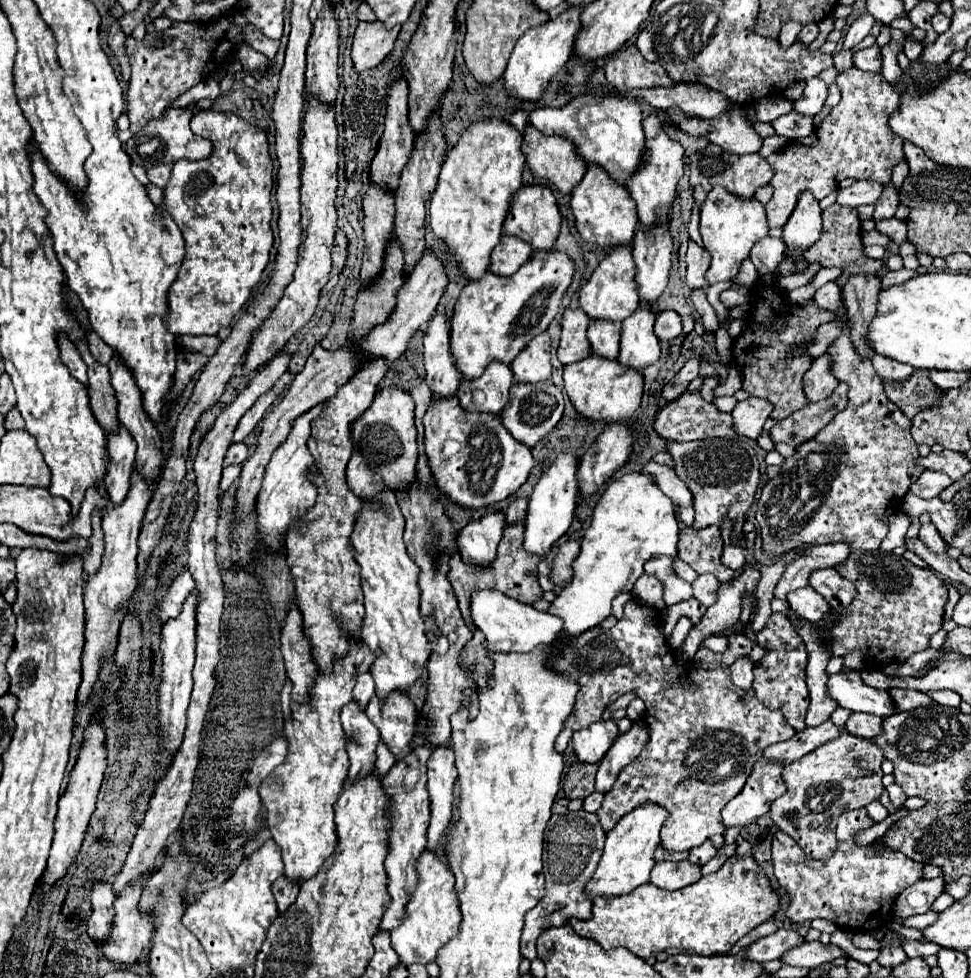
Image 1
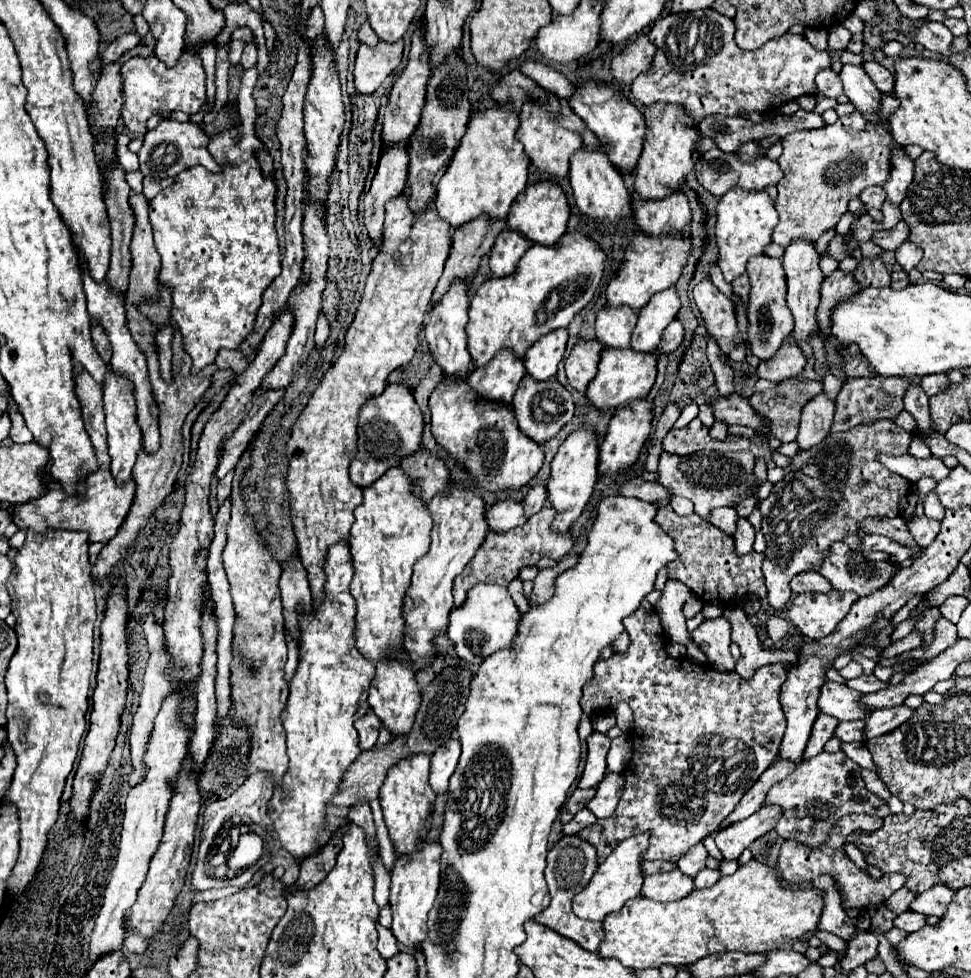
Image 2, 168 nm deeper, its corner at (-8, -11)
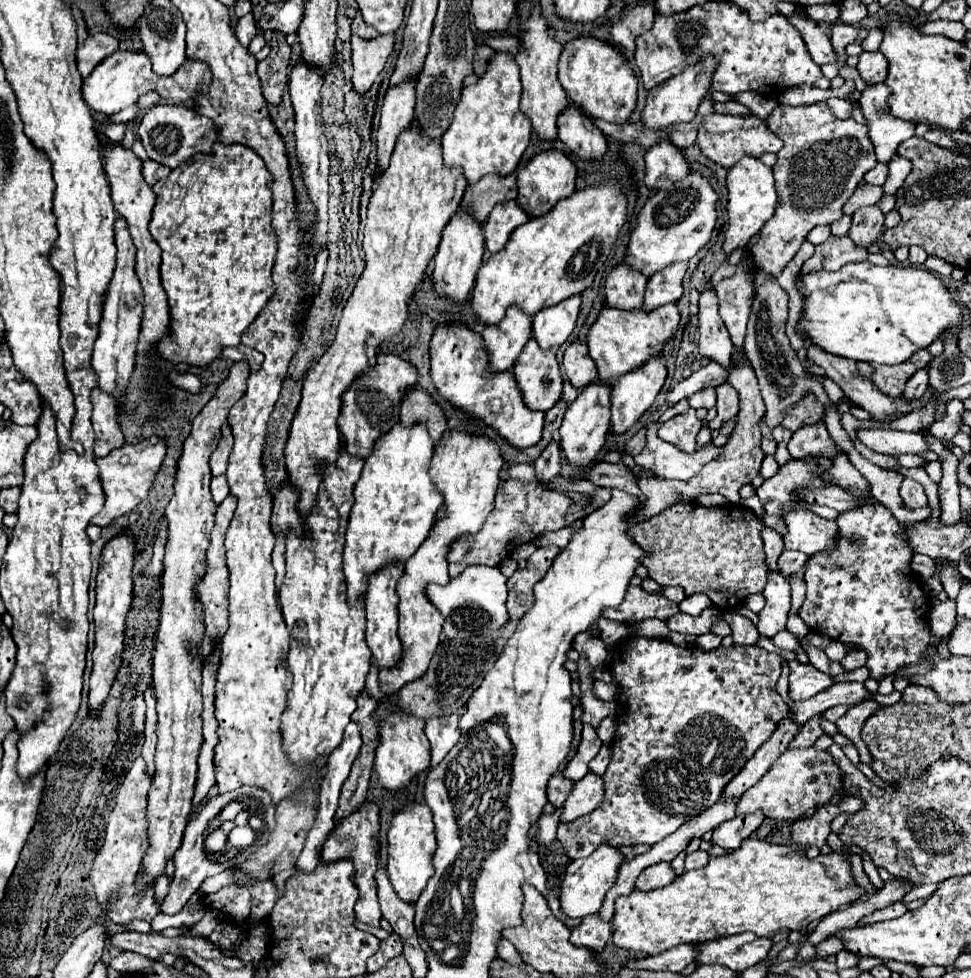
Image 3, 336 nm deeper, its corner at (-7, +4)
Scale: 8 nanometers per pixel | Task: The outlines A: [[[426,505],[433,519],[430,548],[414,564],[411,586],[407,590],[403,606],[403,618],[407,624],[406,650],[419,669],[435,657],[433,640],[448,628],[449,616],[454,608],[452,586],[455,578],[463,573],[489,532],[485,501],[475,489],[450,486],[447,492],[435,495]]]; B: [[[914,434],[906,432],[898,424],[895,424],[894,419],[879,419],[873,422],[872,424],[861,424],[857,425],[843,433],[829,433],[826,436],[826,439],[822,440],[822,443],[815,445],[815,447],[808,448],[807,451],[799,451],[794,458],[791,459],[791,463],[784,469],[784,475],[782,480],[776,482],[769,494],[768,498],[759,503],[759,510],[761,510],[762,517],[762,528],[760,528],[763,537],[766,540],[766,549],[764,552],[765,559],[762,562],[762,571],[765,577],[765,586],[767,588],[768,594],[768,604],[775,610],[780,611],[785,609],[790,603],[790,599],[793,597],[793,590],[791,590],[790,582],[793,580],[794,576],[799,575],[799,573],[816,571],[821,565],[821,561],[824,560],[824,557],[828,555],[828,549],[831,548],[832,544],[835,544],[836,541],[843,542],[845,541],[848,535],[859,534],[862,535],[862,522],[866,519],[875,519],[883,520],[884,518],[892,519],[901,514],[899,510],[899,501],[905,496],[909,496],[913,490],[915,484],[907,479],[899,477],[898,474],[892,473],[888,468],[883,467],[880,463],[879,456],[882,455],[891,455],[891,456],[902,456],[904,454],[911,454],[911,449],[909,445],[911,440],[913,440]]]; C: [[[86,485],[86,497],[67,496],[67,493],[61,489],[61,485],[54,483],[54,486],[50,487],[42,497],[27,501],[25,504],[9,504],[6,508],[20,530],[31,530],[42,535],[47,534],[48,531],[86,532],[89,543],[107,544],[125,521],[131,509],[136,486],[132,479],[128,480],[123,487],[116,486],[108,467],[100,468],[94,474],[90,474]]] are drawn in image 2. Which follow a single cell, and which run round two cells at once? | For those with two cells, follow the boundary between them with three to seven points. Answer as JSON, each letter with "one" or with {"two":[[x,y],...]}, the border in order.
{"A":"one","B":"one","C":"one"}

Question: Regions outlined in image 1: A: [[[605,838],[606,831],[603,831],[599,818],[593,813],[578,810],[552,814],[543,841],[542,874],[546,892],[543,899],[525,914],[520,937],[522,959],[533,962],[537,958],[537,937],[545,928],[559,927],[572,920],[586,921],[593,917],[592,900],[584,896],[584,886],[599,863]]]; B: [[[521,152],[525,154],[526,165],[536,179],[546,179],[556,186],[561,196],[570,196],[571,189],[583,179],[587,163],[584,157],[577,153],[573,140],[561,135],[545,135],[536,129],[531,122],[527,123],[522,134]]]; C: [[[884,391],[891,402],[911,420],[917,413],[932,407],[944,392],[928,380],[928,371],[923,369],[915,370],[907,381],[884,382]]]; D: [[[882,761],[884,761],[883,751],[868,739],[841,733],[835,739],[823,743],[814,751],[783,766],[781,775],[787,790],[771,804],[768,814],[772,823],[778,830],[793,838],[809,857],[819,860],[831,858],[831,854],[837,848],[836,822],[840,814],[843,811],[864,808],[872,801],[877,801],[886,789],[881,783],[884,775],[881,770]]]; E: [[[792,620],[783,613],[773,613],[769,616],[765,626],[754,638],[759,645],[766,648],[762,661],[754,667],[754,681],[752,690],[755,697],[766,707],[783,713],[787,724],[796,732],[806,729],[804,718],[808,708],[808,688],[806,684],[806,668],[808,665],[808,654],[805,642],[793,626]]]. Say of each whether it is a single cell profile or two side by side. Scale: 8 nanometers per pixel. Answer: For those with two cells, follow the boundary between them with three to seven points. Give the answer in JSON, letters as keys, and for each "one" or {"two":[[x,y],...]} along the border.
{"A":"one","B":"one","C":"one","D":"one","E":"one"}

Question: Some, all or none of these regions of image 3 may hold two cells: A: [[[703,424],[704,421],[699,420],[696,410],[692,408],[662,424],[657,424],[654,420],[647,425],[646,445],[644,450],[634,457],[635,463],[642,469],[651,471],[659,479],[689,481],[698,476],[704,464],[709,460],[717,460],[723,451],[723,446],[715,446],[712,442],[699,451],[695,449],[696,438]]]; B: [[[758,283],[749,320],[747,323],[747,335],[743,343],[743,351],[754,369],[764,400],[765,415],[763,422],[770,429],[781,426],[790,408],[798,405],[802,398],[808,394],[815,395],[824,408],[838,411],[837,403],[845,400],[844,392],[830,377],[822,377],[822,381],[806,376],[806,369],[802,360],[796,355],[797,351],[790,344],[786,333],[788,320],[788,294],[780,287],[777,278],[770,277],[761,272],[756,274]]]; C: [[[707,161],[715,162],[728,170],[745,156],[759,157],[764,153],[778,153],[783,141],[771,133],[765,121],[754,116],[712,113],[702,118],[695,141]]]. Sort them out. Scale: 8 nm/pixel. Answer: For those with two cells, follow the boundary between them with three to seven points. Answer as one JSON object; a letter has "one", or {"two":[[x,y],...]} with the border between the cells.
{"A":{"two":[[659,424],[656,433],[662,440],[673,444],[684,452],[695,450]]},"B":{"two":[[822,381],[821,384],[827,397],[836,404]]},"C":"one"}

